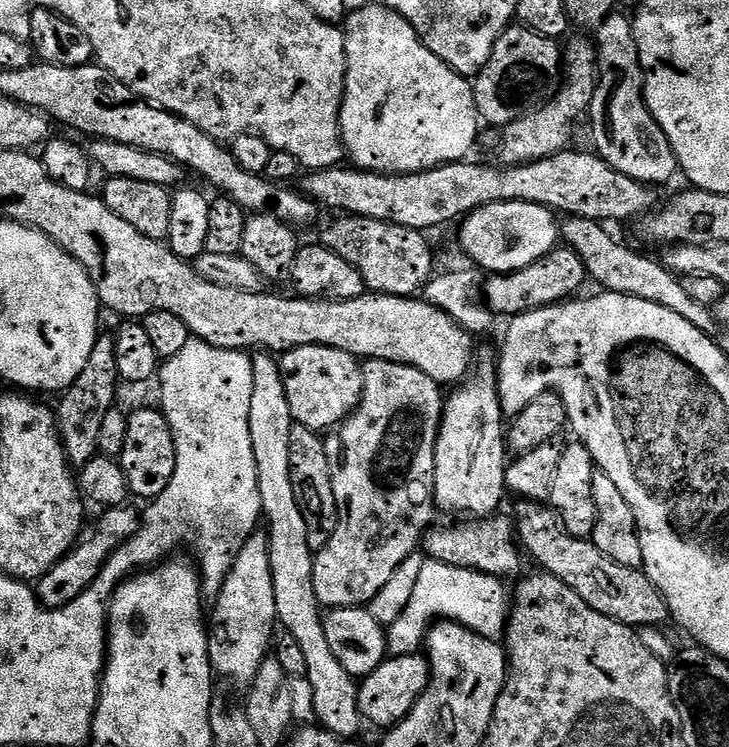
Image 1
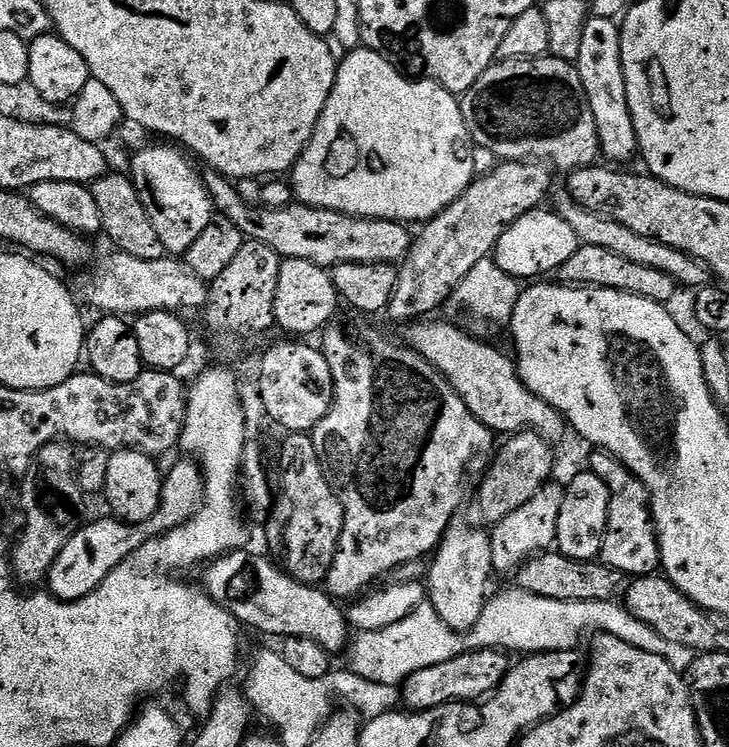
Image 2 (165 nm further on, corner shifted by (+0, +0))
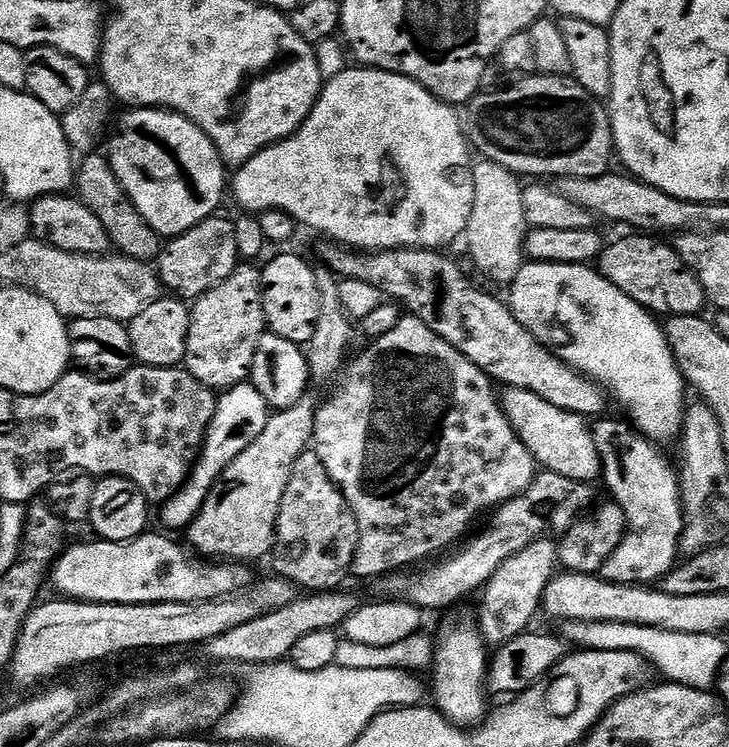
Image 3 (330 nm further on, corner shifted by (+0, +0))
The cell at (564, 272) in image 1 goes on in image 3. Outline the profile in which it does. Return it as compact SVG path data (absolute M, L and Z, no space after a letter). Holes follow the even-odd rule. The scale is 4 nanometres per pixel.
M652 234L624 235L628 236L613 244L611 241L601 252L598 261L600 275L657 317L694 316L705 311L706 297L702 286L671 243L663 244L660 241L663 239Z

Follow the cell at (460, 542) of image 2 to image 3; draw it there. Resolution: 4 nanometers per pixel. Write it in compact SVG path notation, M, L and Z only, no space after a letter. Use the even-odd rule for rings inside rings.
M448 624L434 644L434 671L431 673L430 692L436 695L434 707L453 724L468 730L483 721L490 703L484 697L490 663L490 648L484 643L480 629L472 624Z

